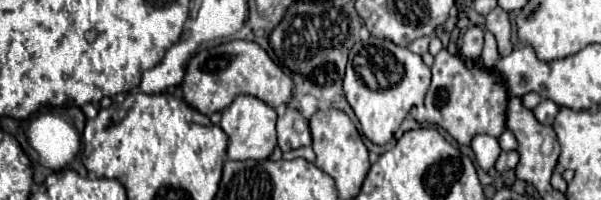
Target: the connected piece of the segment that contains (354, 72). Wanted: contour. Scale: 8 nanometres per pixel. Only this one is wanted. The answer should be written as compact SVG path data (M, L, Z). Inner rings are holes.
M369 37L365 43L359 41L351 49L343 89L351 109L361 123L363 135L377 145L385 145L387 141L391 141L411 107L425 99L429 83L431 69L423 63L419 55L387 39Z

